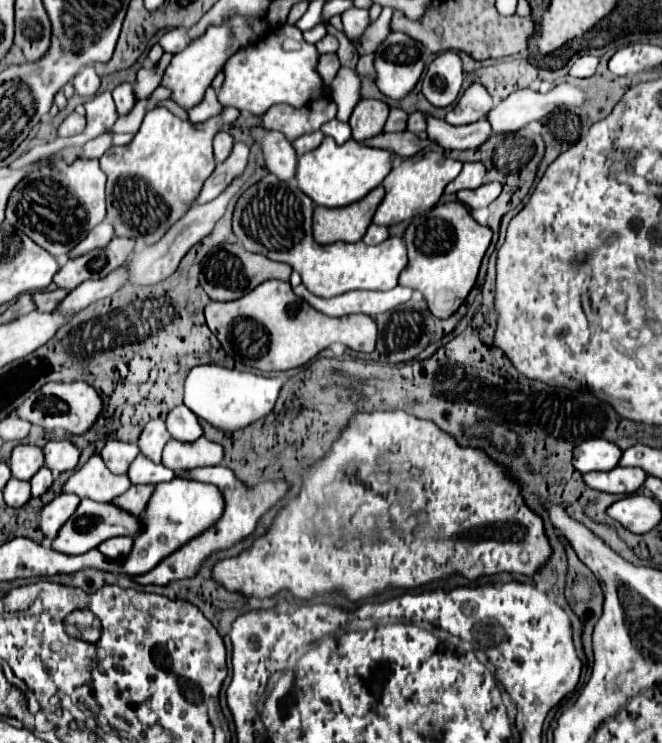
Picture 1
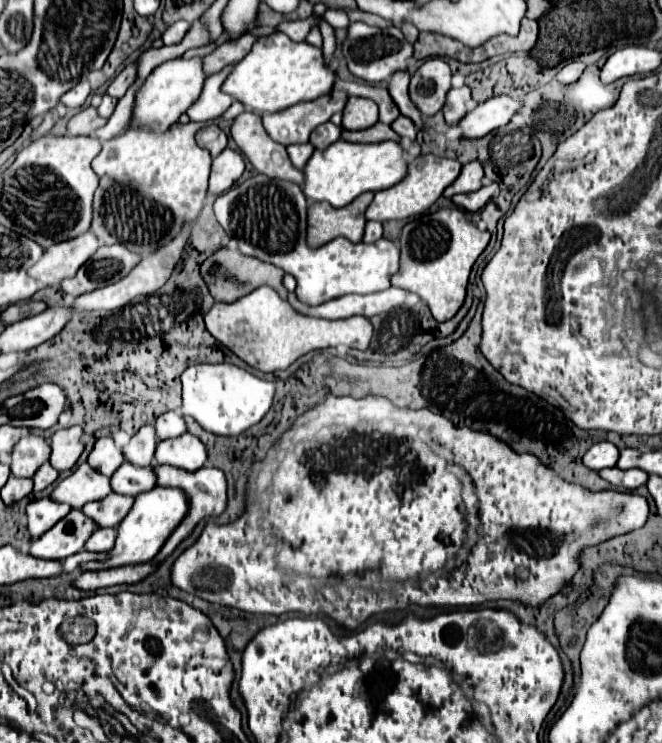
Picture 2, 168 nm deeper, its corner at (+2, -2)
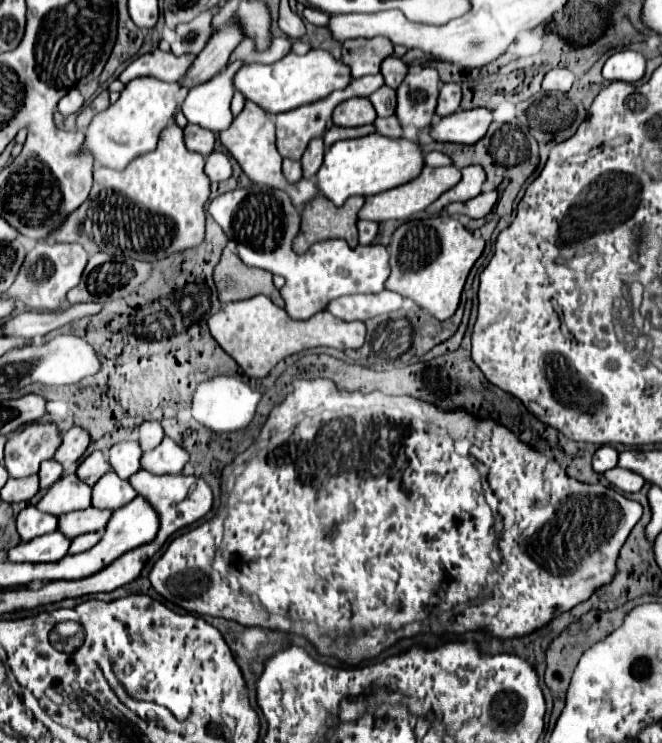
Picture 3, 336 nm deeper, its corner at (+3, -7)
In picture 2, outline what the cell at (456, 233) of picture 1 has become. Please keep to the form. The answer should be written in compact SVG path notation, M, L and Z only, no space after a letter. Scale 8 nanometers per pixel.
M440 209L408 221L400 235L400 269L392 275L392 285L420 295L436 321L448 321L462 307L466 285L474 261L490 241L488 231L480 231L466 221L460 209Z

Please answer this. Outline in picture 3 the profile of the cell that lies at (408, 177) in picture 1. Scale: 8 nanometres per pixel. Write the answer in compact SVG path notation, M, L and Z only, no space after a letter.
M425 166L415 180L411 180L411 182L399 186L399 188L391 188L391 190L387 190L387 192L369 196L369 198L365 200L365 206L359 210L359 218L361 218L361 220L373 220L373 222L407 220L411 214L425 210L425 208L427 208L431 202L435 202L443 192L451 190L459 180L461 180L461 172L459 172L455 166L439 166L439 168Z

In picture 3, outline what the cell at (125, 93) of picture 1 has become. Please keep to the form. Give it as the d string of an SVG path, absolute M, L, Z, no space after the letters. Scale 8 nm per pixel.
M149 52L139 56L137 60L133 60L123 74L119 76L119 80L123 84L129 84L133 78L145 76L149 72L149 76L159 78L163 82L181 82L185 78L185 74L189 72L189 68L193 66L197 54L183 54L183 56L175 56L173 52Z

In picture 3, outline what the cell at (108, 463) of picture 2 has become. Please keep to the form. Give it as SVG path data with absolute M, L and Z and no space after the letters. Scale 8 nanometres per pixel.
M95 450L91 456L87 456L81 464L79 464L79 468L77 468L77 476L83 480L83 482L87 482L89 486L93 486L103 474L107 474L111 468L109 468L109 460L107 460L107 456L103 454L103 452L99 452L99 450Z

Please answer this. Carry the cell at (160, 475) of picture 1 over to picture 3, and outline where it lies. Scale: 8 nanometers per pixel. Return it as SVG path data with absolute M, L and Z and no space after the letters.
M113 470L107 472L95 486L93 486L93 506L117 510L129 504L137 496L137 490L129 484L129 480L121 480Z

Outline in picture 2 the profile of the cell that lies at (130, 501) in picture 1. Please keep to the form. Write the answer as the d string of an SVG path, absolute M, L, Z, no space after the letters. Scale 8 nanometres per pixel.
M110 493L110 497L102 499L102 501L94 501L94 503L86 503L80 511L92 519L98 527L118 527L122 517L126 517L126 513L130 511L130 505L134 503L132 497L126 495L116 495Z

